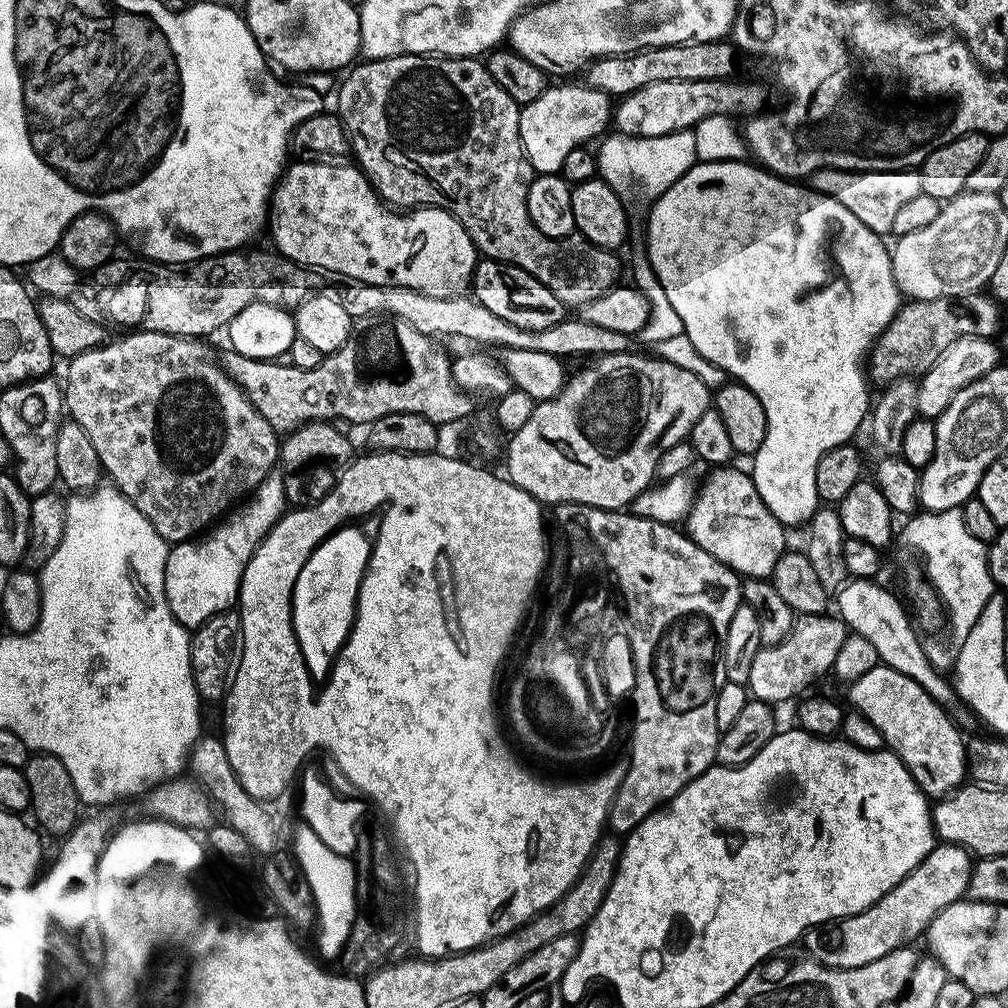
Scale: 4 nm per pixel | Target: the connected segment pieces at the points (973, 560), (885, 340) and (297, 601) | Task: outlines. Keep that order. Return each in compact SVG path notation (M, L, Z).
M951 508L941 512L921 511L907 517L904 524L904 538L914 551L920 552L924 559L923 571L929 582L940 596L944 605L946 624L952 627L953 641L966 638L978 621L978 616L994 591L992 575L988 569L988 550L978 538L966 530L966 522L962 522L960 509Z
M991 294L947 296L901 303L898 314L890 322L890 326L886 326L884 333L876 338L876 344L866 361L866 371L871 383L883 386L907 376L923 376L957 338L995 337L995 332L1000 328L1000 311L1000 301Z
M343 526L321 541L299 571L292 591L292 628L308 675L318 682L327 679L341 646L347 643L356 617L361 579L371 556L371 539L352 527L356 526Z

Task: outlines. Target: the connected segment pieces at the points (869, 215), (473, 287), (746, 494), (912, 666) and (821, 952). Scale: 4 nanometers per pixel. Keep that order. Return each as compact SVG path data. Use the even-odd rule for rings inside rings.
M827 168L825 172L816 172L810 178L811 187L817 192L833 196L854 218L859 218L870 226L870 230L881 234L891 233L894 216L905 202L910 202L920 190L920 174L916 170L903 172L838 172Z
M487 258L477 263L470 281L470 292L482 306L486 306L486 310L524 330L544 330L556 326L568 312L566 305L536 276L513 264Z
M720 466L699 485L696 499L686 517L687 535L706 554L718 558L744 578L763 580L771 577L778 558L786 550L785 525L770 514L766 502L758 494L751 475L739 472L736 466Z
M849 579L834 596L834 608L840 619L855 635L873 643L874 650L878 650L880 663L898 670L898 674L906 674L906 678L914 678L914 682L918 682L918 686L922 686L922 690L926 690L926 694L933 696L941 706L956 704L958 699L953 685L940 677L943 676L941 669L934 667L925 654L925 643L916 634L918 630L905 601L901 597L900 601L890 589L876 583L880 582L875 579Z
M937 843L936 847L898 882L885 896L878 898L865 910L839 921L836 937L827 940L823 927L810 928L802 937L802 948L820 964L828 968L850 970L854 966L866 966L866 962L875 962L877 958L890 954L890 950L907 948L925 935L933 918L946 906L956 900L965 899L974 857L957 844Z

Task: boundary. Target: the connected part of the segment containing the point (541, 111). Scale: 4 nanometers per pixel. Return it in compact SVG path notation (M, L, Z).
M560 82L557 86L549 86L544 93L534 102L523 105L520 110L520 137L522 146L528 155L528 161L532 164L532 171L536 174L556 174L560 172L562 162L566 162L570 150L587 145L588 140L595 141L603 137L609 131L614 120L614 100L613 97L597 88L589 88L583 83L568 84L572 82Z

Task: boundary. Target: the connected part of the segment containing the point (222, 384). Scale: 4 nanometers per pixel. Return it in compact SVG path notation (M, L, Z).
M143 330L120 335L124 336L67 361L68 373L62 376L64 407L86 430L107 479L169 545L179 544L203 533L233 505L255 492L277 467L280 440L270 422L254 410L246 394L226 375L203 339Z

